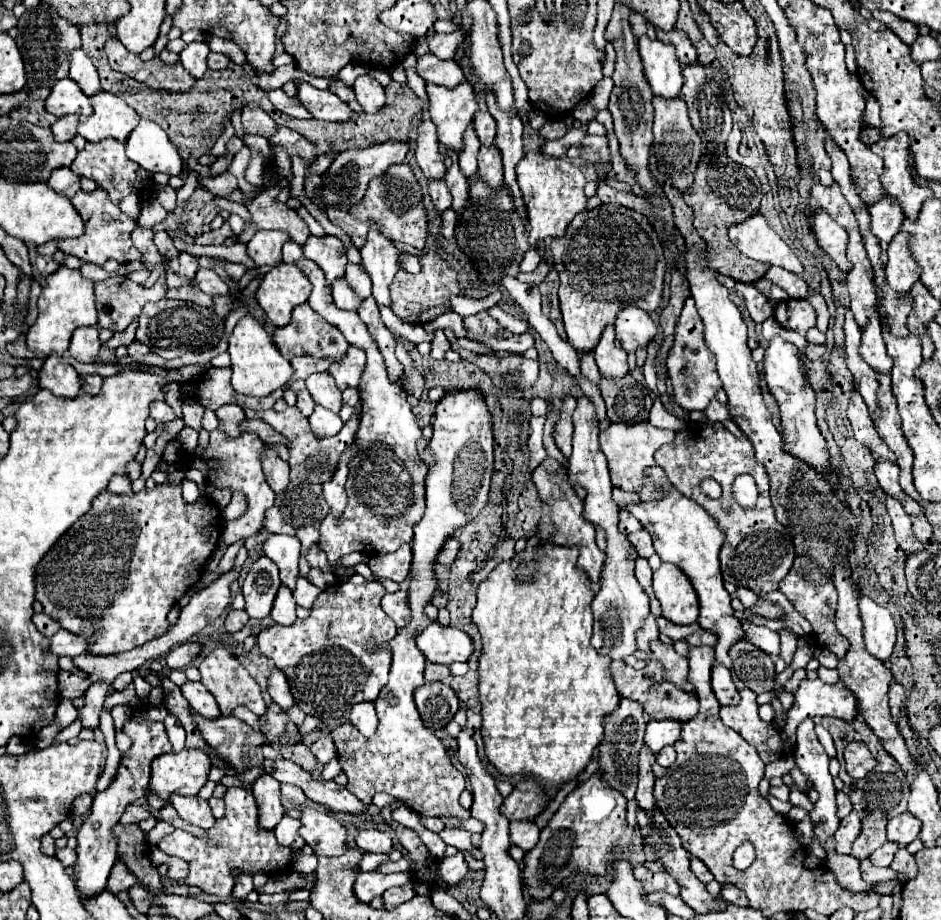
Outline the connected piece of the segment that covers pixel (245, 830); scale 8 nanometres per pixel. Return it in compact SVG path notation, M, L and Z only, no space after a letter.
M228 788L226 796L226 812L222 818L216 820L216 824L206 830L206 836L194 836L182 828L176 828L172 834L164 836L158 842L158 848L166 854L184 858L190 864L190 872L186 878L176 880L176 884L187 884L188 886L198 886L208 894L216 894L216 896L232 896L234 884L236 884L236 876L232 874L234 870L244 872L244 874L266 874L266 876L278 876L284 874L290 866L290 856L292 850L278 846L274 832L266 830L258 824L258 804L252 796L252 792L244 790L244 788Z

